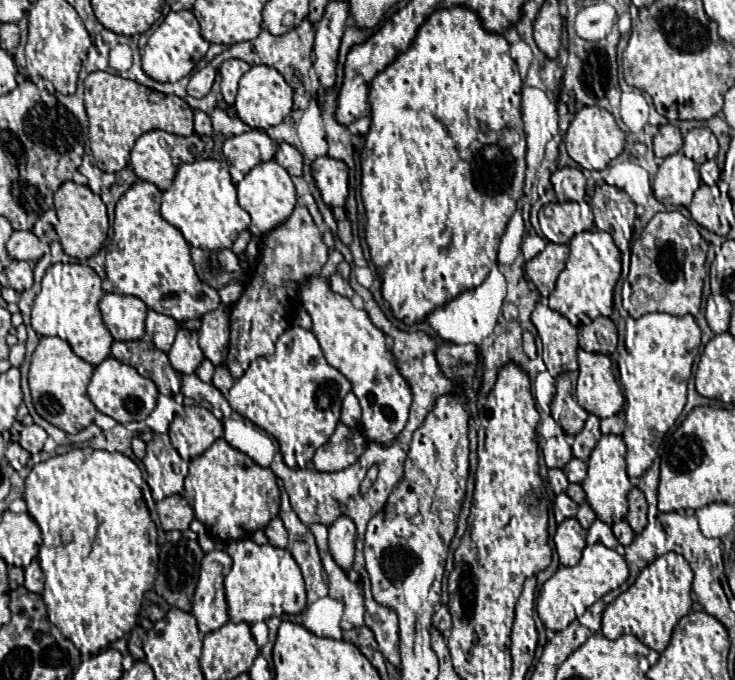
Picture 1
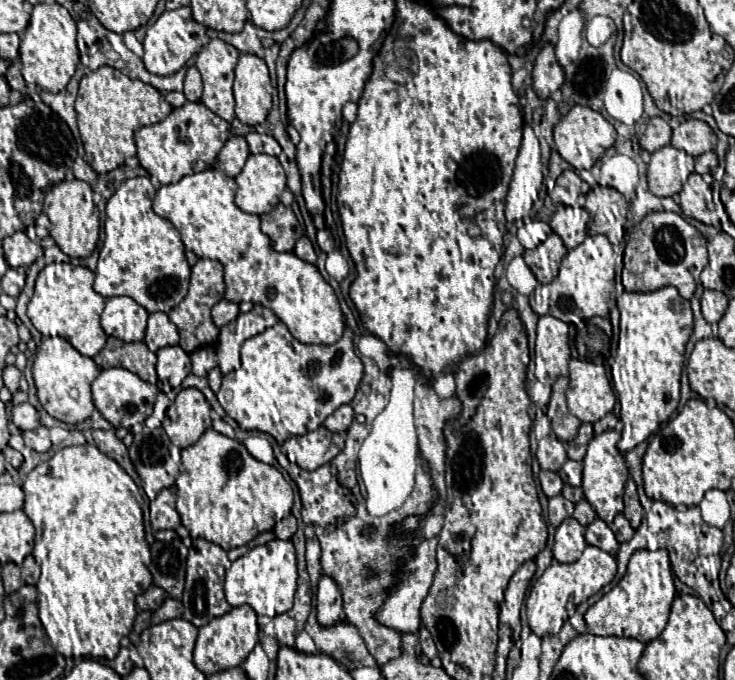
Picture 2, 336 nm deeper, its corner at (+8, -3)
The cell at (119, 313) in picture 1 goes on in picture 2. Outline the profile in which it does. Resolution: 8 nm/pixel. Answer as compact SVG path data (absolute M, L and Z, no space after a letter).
M128 296L106 298L106 308L102 312L102 330L108 336L120 338L124 342L144 340L148 312Z

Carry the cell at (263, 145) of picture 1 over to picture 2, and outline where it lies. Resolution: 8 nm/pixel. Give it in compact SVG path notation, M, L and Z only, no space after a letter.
M230 136L218 154L218 168L234 178L244 168L248 156L250 156L250 150L248 150L246 138L244 136Z

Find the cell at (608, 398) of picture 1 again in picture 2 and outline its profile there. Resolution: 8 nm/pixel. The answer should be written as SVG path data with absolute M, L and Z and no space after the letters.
M570 360L570 388L566 400L570 412L582 422L594 424L606 416L614 408L616 396L606 378L604 366Z

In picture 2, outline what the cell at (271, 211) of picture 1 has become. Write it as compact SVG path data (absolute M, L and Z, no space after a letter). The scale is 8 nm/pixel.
M250 154L246 166L236 176L236 206L248 214L266 214L286 190L286 174L276 156Z

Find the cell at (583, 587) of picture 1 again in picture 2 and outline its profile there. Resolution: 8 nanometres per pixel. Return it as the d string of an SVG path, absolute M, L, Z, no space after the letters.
M588 546L584 554L572 562L572 564L560 564L552 560L552 564L544 570L544 574L534 582L532 592L526 600L526 612L528 612L528 624L536 636L548 636L558 634L562 624L568 620L568 614L576 612L576 606L580 602L586 602L592 594L602 590L612 582L616 576L616 560L612 554Z

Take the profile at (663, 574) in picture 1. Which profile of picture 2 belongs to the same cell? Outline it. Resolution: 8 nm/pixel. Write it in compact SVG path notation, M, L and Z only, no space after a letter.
M662 548L656 552L638 550L632 554L624 578L584 614L588 632L596 636L626 636L648 644L662 634L674 598L676 588L668 552Z

